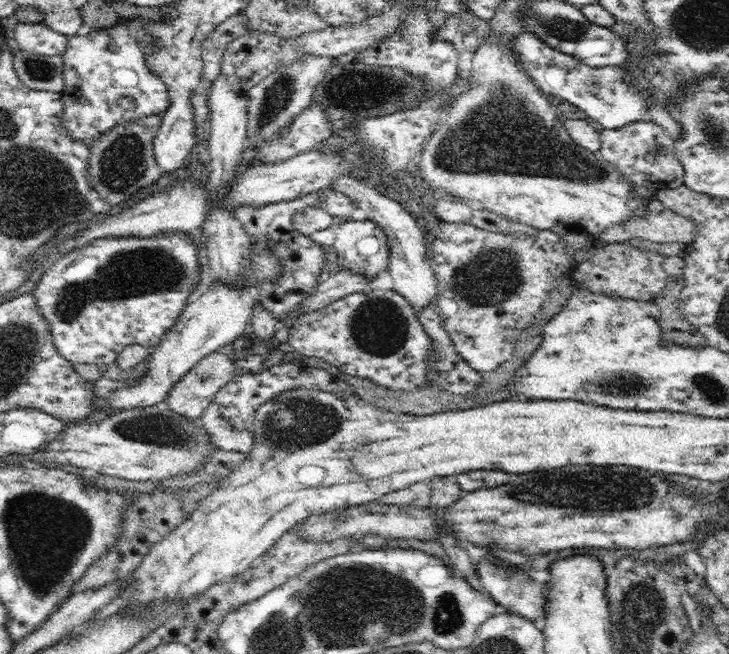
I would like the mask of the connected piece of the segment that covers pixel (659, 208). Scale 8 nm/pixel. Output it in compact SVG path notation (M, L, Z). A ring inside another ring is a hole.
M654 197L648 200L645 218L634 217L622 225L604 230L598 239L605 243L624 243L625 240L641 238L652 240L654 244L682 242L688 245L695 236L694 221L676 214Z

